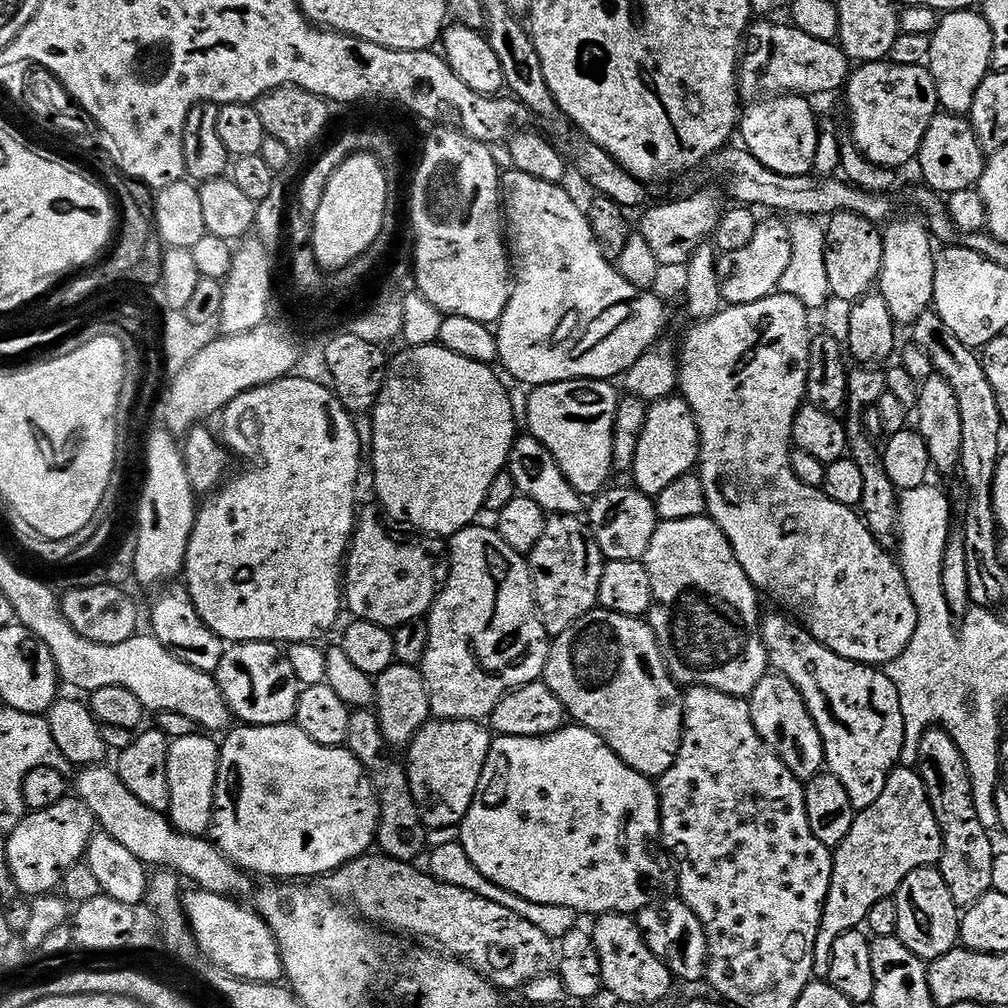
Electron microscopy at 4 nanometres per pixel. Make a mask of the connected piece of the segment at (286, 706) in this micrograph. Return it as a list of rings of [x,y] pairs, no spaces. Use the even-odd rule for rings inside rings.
[[[262,640],[233,643],[220,660],[214,679],[229,713],[235,719],[237,716],[241,725],[274,726],[295,721],[302,685],[279,643]]]

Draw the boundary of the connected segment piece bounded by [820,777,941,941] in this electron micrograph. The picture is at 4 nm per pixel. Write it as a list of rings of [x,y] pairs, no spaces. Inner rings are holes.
[[[918,777],[916,782],[906,782],[906,788],[888,788],[883,808],[884,813],[873,828],[862,829],[856,841],[853,839],[847,846],[835,849],[832,888],[824,904],[824,921],[820,924],[821,937],[829,941],[837,940],[843,932],[859,929],[876,904],[882,903],[887,896],[888,899],[895,897],[900,883],[908,875],[936,863],[941,835],[936,823],[932,822],[930,798],[922,786],[922,779]]]

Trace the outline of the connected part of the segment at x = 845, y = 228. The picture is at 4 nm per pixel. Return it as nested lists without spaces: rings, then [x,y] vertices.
[[[838,211],[826,224],[823,264],[828,275],[831,295],[840,300],[855,302],[873,291],[880,278],[883,238],[881,229],[866,217],[854,212]]]

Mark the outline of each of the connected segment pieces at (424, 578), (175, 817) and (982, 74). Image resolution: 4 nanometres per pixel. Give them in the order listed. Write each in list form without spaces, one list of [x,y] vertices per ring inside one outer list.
[[[357,531],[354,536],[354,543],[350,548],[350,560],[352,556],[352,573],[347,573],[346,576],[346,608],[353,612],[353,617],[356,620],[365,620],[366,622],[370,622],[374,626],[382,626],[383,628],[389,630],[397,630],[396,628],[400,628],[403,624],[408,624],[411,620],[416,620],[419,618],[427,617],[428,609],[431,606],[432,600],[436,599],[436,594],[438,591],[438,580],[436,584],[436,568],[432,565],[432,560],[427,556],[426,553],[423,552],[422,549],[419,548],[416,544],[399,544],[396,540],[391,540],[390,537],[387,536],[386,533],[380,532],[360,532]]]
[[[211,735],[184,736],[168,750],[170,806],[167,815],[181,836],[204,838],[212,828],[212,811],[216,808],[216,783],[220,780],[220,752]]]
[[[945,11],[939,17],[934,31],[931,33],[932,45],[928,48],[926,67],[936,80],[936,93],[940,99],[940,108],[948,114],[968,114],[976,101],[976,91],[980,83],[990,75],[992,68],[992,34],[990,22],[979,12]]]

